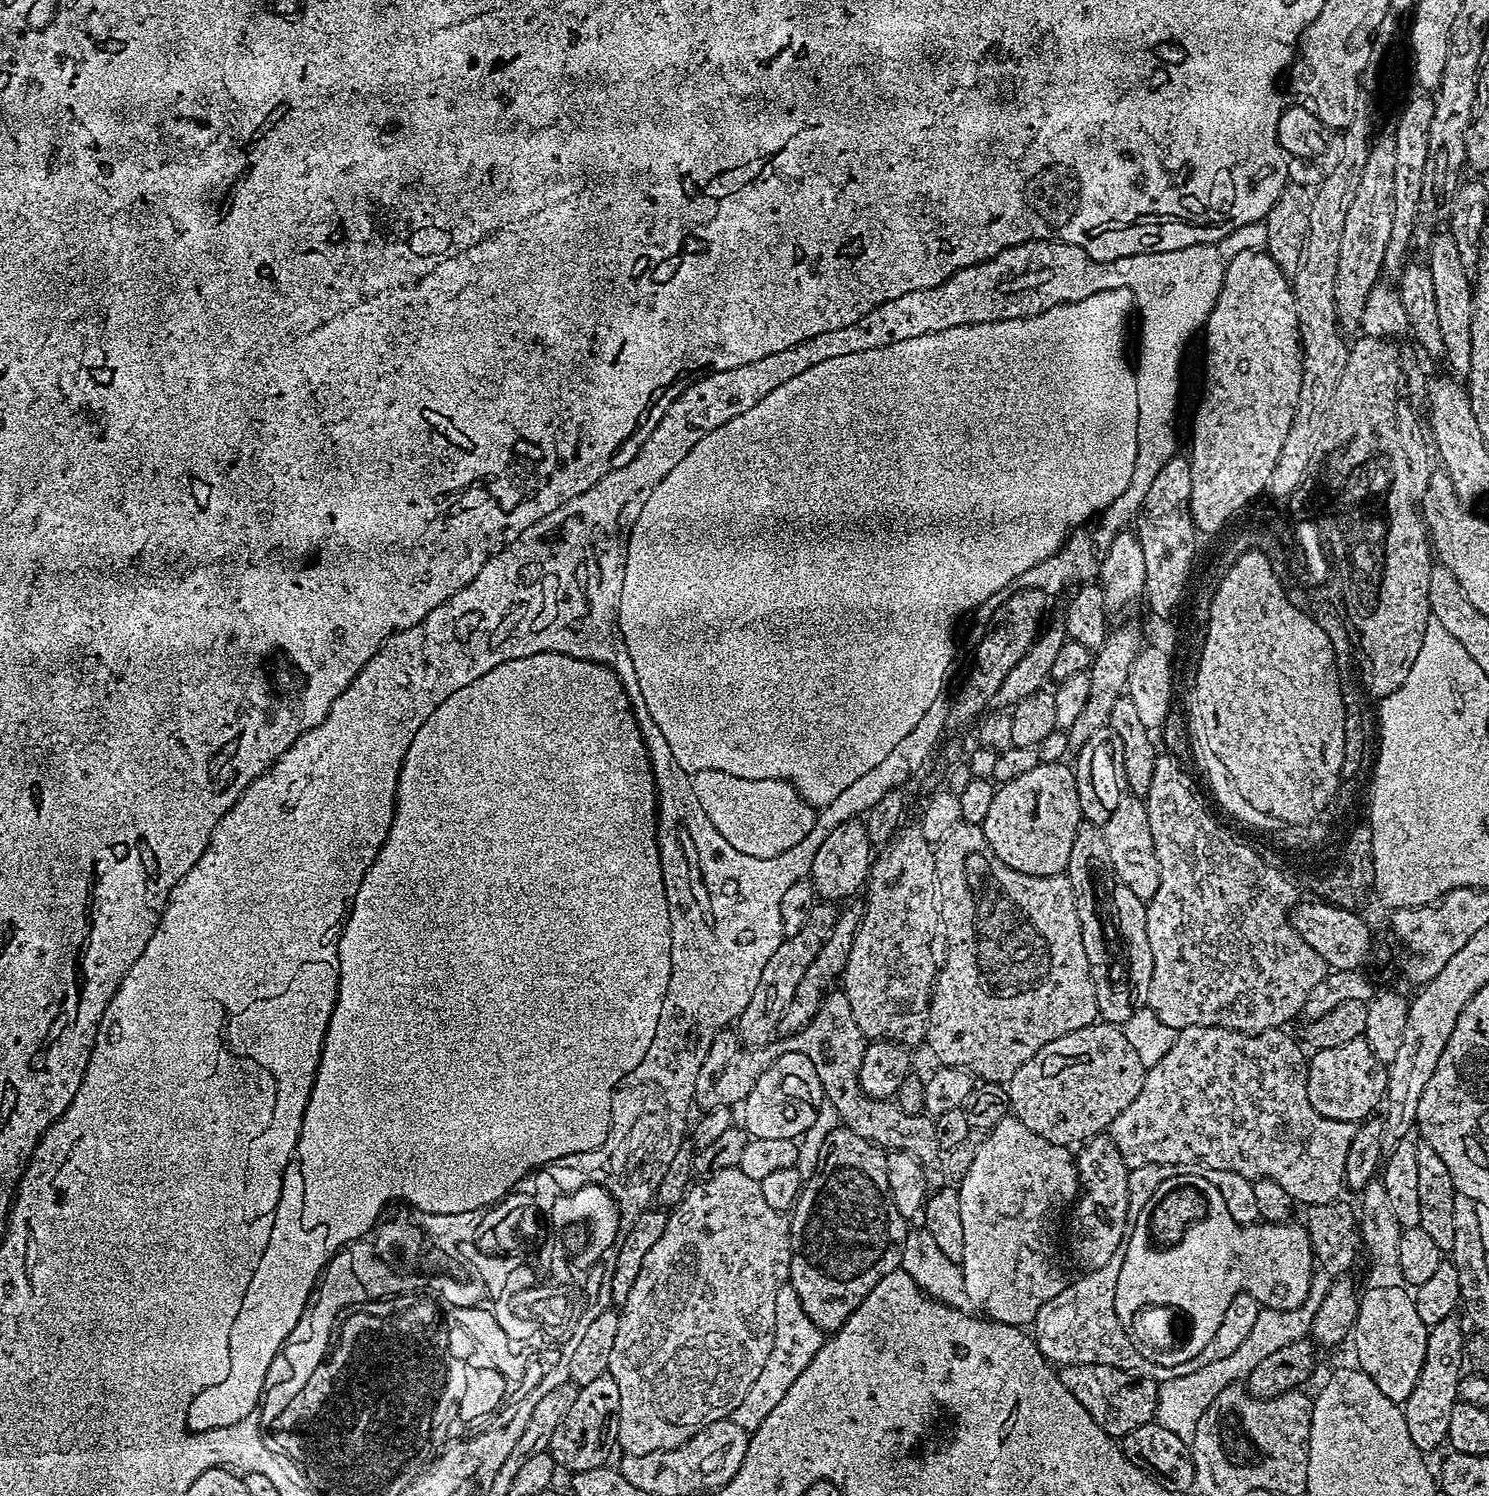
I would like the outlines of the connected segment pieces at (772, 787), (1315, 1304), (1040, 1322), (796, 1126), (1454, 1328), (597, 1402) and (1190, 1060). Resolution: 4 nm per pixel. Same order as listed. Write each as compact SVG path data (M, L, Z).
M704 770L693 773L692 785L694 794L697 795L698 802L701 803L702 810L706 813L706 818L742 854L750 854L750 858L774 858L802 842L806 834L816 821L817 809L811 808L807 802L798 794L798 790L793 784L786 780L775 780L766 778L765 780L755 780L754 778L734 778L734 774L726 774L722 770Z
M1317 1271L1312 1277L1312 1285L1308 1291L1306 1302L1289 1312L1279 1312L1273 1308L1264 1308L1258 1314L1258 1322L1254 1322L1254 1330L1246 1337L1246 1342L1238 1346L1234 1354L1202 1366L1194 1374L1175 1376L1173 1380L1163 1381L1158 1387L1158 1398L1156 1399L1155 1423L1166 1426L1166 1430L1172 1431L1182 1442L1191 1445L1194 1438L1194 1430L1198 1430L1198 1418L1206 1414L1206 1406L1222 1394L1231 1384L1243 1381L1266 1354L1274 1354L1282 1346L1286 1346L1295 1340L1303 1340L1311 1333L1312 1319L1328 1293L1330 1277L1321 1271Z
M1101 1270L1099 1272L1088 1272L1084 1274L1084 1277L1081 1280L1071 1281L1070 1287L1066 1286L1062 1289L1061 1292L1057 1294L1056 1297L1053 1298L1050 1302L1046 1302L1046 1306L1042 1306L1042 1310L1038 1310L1038 1314L1036 1315L1034 1321L1034 1329L1036 1328L1036 1332L1034 1331L1034 1339L1036 1345L1038 1346L1038 1350L1041 1354L1044 1355L1044 1359L1051 1362L1056 1366L1063 1366L1066 1364L1095 1364L1097 1360L1101 1364L1115 1364L1117 1368L1126 1368L1129 1370L1135 1369L1137 1367L1136 1363L1138 1363L1138 1357L1135 1352L1131 1350L1125 1350L1125 1352L1120 1352L1119 1344L1121 1340L1125 1339L1124 1329L1122 1325L1118 1322L1118 1318L1116 1317L1116 1313L1113 1312L1112 1307L1114 1306L1114 1286L1116 1285L1116 1277L1115 1275L1109 1274L1107 1271Z
M783 1052L773 1064L761 1071L757 1080L751 1081L748 1095L742 1101L742 1127L752 1138L796 1140L814 1125L817 1109L823 1100L824 1092L820 1089L814 1062L810 1062L806 1054Z
M1455 1315L1447 1316L1442 1322L1428 1329L1426 1362L1422 1364L1422 1374L1418 1376L1418 1382L1410 1398L1402 1405L1406 1418L1406 1431L1410 1433L1410 1442L1414 1442L1419 1452L1425 1454L1431 1454L1440 1443L1443 1445L1447 1441L1450 1414L1458 1403L1458 1382L1466 1364L1464 1355L1466 1332L1460 1329L1456 1319Z
M605 1375L594 1378L594 1382L586 1382L586 1386L578 1389L574 1398L574 1406L566 1410L566 1418L558 1422L558 1430L554 1430L554 1438L550 1438L548 1453L554 1458L557 1469L571 1474L582 1470L603 1468L609 1463L608 1455L617 1447L618 1422L622 1397L618 1394L618 1382Z
M1190 1026L1179 1029L1176 1033L1174 1046L1166 1053L1166 1058L1158 1062L1153 1068L1147 1069L1142 1082L1142 1090L1118 1118L1114 1118L1110 1129L1110 1135L1122 1158L1128 1164L1129 1169L1159 1164L1180 1164L1176 1166L1196 1166L1201 1160L1201 1165L1211 1166L1214 1170L1230 1170L1234 1174L1242 1174L1248 1180L1273 1180L1278 1182L1290 1194L1290 1198L1297 1205L1309 1204L1334 1204L1341 1199L1340 1191L1345 1191L1344 1175L1346 1174L1346 1153L1350 1150L1350 1142L1354 1138L1357 1125L1353 1122L1342 1122L1322 1118L1314 1106L1310 1106L1308 1097L1308 1060L1301 1041L1292 1036L1287 1036L1284 1028L1271 1028L1265 1032L1235 1032L1229 1028L1215 1028L1214 1026Z

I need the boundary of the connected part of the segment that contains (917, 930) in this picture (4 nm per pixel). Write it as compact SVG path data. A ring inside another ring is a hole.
M919 826L901 827L898 832L879 849L878 855L873 859L872 866L868 870L868 878L866 881L866 893L868 892L868 901L863 901L862 915L860 925L856 931L854 938L854 946L850 946L850 958L844 967L844 975L842 977L842 990L846 994L846 998L850 1002L850 1010L854 1014L854 1022L858 1022L858 1030L862 1030L862 1034L869 1041L873 1040L895 1040L897 1044L905 1046L913 1046L925 1039L928 1030L928 1007L932 1001L932 985L936 982L936 974L938 971L938 956L932 953L932 939L937 939L940 923L940 902L936 895L936 854L933 845L928 843L928 839L922 834Z

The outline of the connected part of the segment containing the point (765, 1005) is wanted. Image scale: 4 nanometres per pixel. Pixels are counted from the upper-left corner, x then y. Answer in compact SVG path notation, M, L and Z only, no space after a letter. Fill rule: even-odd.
M818 902L810 910L810 918L802 930L793 936L785 936L784 941L774 950L774 955L766 962L746 1010L742 1010L739 1020L735 1021L734 1031L740 1037L745 1049L765 1048L777 1039L778 1029L782 1022L782 1014L786 1014L786 1006L790 1006L790 998L794 998L794 990L798 990L798 982L802 982L802 974L806 974L806 966L818 958L818 950L822 950L822 942L830 938L830 930L834 926L838 908L832 902Z

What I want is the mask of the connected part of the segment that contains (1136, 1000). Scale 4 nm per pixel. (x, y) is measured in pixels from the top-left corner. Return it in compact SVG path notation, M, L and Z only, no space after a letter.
M1081 822L1074 834L1074 846L1070 846L1070 862L1066 869L1068 881L1074 886L1074 898L1078 906L1078 922L1082 926L1082 946L1086 946L1090 974L1098 998L1099 1019L1106 1024L1122 1026L1142 1007L1150 994L1150 982L1154 974L1154 954L1150 954L1150 938L1146 938L1146 904L1124 885L1112 870L1110 850L1106 846L1106 834L1099 824Z

